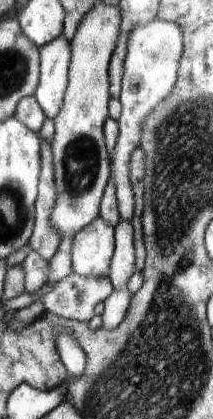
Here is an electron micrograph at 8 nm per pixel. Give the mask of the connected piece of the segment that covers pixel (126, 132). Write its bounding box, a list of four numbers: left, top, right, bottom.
[110,19,183,222]

